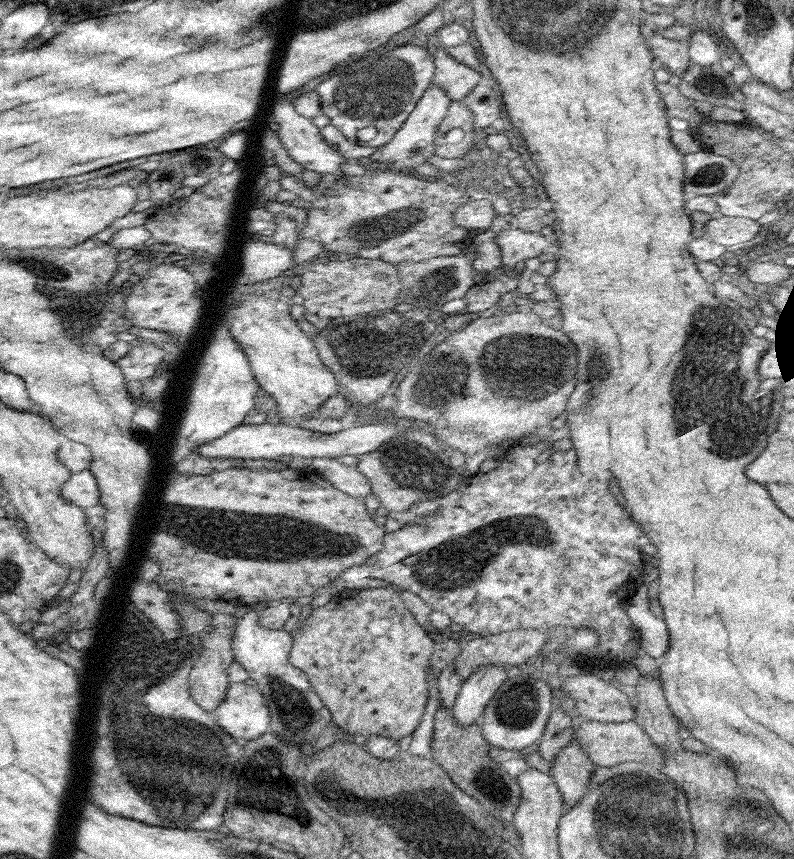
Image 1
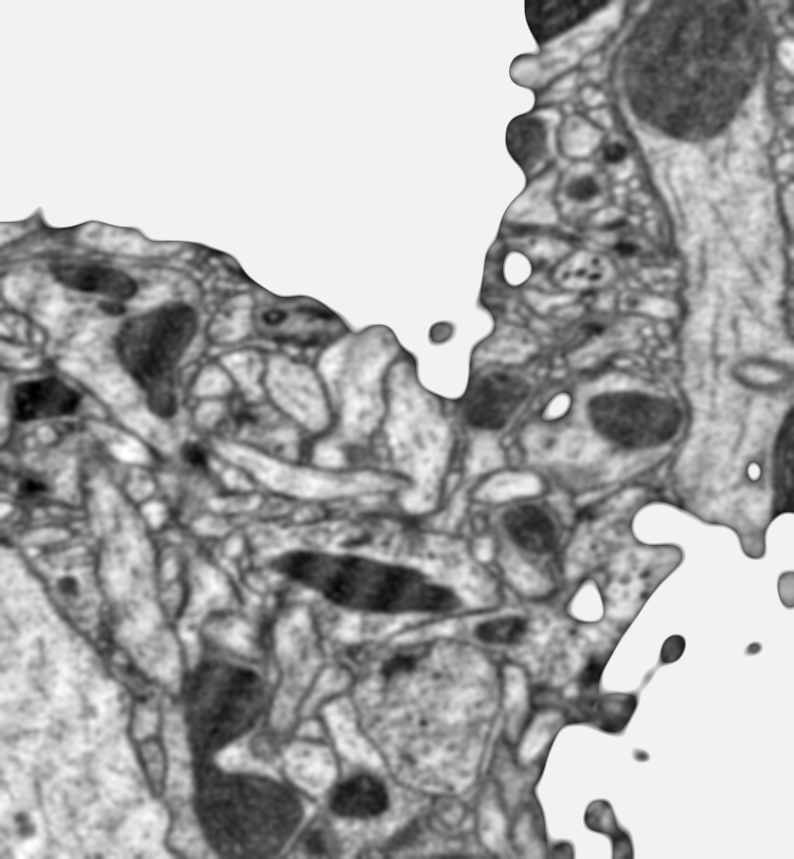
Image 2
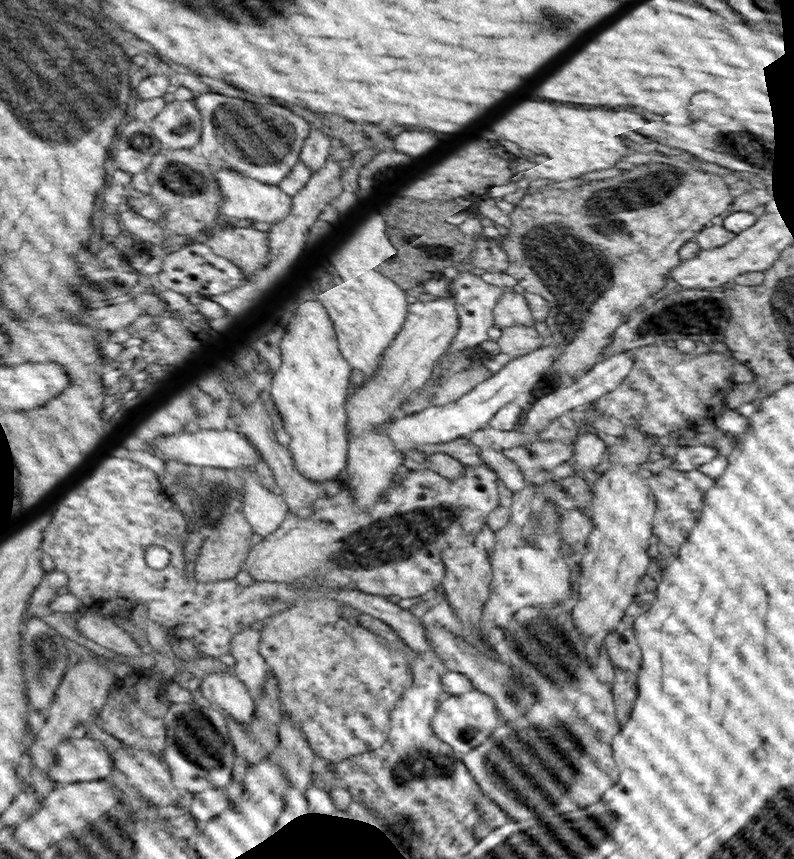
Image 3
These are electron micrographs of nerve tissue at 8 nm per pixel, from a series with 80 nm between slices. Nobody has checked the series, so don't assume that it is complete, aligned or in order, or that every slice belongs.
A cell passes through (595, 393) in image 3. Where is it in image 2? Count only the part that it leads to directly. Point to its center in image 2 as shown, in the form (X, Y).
(125, 448)

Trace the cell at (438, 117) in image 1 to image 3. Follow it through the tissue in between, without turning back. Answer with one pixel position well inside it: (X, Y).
(240, 198)

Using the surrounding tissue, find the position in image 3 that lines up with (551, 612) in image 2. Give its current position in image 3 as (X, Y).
(207, 587)

